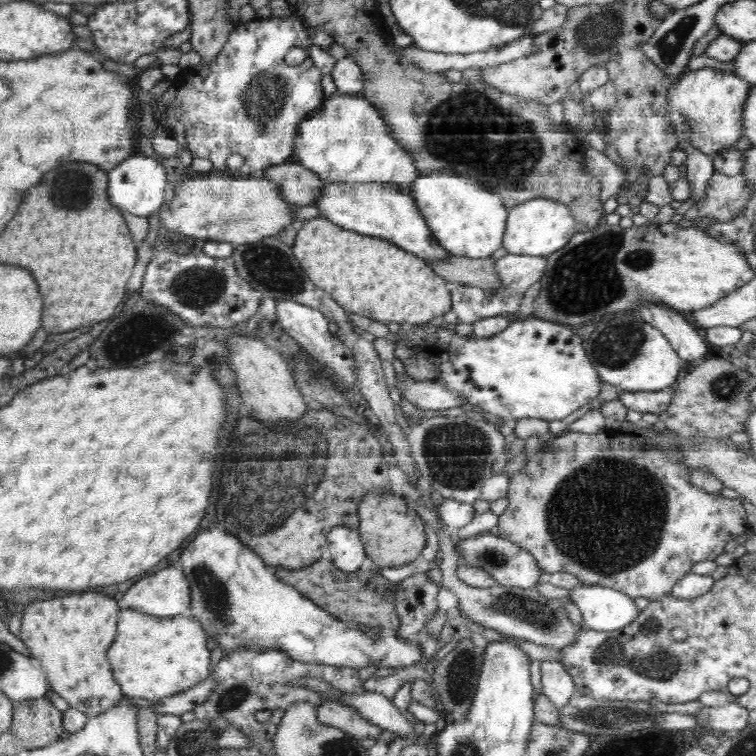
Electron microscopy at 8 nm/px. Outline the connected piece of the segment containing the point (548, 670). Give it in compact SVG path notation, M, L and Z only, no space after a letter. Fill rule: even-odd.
M542 661L540 665L542 692L557 707L564 706L575 694L570 673L558 661Z

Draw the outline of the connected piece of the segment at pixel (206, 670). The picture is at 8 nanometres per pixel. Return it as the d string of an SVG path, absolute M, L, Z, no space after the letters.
M135 609L118 614L117 634L106 656L116 683L127 697L156 701L196 686L210 674L207 634L198 620L186 615L154 617Z

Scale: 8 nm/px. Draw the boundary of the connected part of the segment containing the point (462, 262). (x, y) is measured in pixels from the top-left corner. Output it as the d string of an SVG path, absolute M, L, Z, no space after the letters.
M450 254L449 260L426 260L434 272L452 285L475 286L481 289L497 289L501 282L496 277L495 259L466 258Z

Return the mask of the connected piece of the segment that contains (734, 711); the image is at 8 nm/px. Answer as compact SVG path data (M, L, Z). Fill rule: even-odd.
M730 699L724 706L704 708L698 718L706 720L706 730L739 731L748 724L748 709Z

